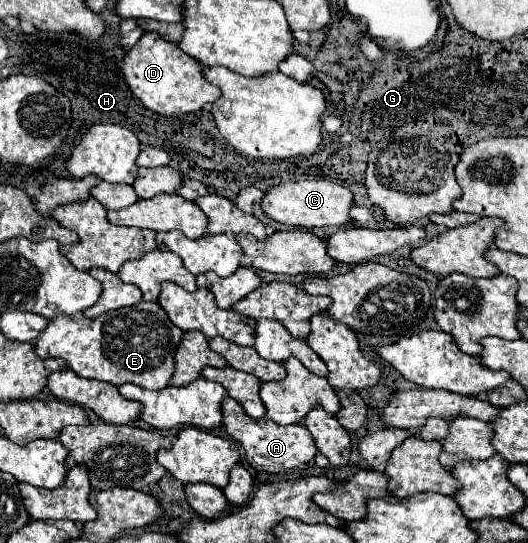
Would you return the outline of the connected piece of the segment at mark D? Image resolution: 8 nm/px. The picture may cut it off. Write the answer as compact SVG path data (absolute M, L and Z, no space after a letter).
M143 34L139 44L135 44L123 60L123 76L131 92L141 100L141 104L157 114L179 116L185 112L199 112L205 104L219 100L221 90L211 86L203 78L201 62L195 62L189 54L183 54L177 44L163 42L159 34Z

